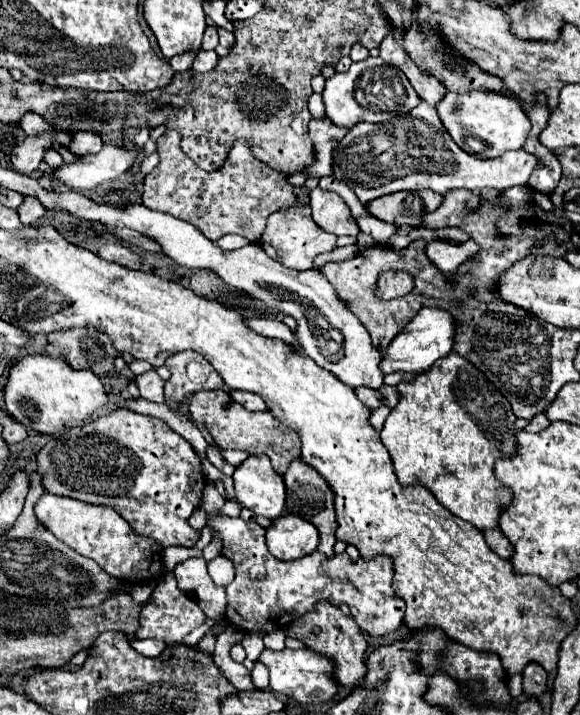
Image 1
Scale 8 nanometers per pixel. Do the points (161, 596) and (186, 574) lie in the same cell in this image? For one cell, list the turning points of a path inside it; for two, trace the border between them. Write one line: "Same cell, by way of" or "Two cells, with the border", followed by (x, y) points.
Two cells, with the border (173, 571), (176, 585), (184, 593), (188, 593), (196, 599), (198, 606), (201, 607), (206, 617)

